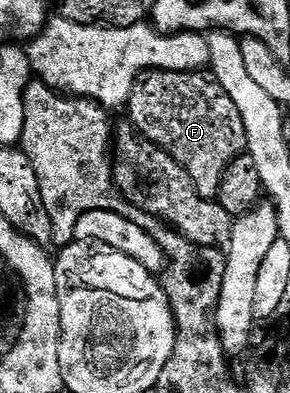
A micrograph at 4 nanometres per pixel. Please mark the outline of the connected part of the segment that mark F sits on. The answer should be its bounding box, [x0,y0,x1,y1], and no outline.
[129,70,247,200]

